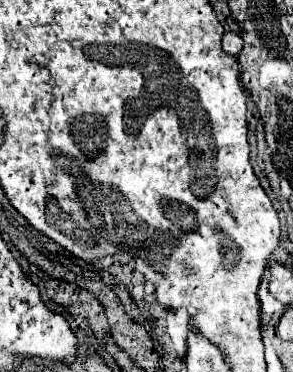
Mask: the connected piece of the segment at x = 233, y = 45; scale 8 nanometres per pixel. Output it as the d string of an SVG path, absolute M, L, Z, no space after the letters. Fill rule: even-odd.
M227 31L227 33L223 35L221 43L223 43L223 49L225 49L229 55L239 55L239 51L241 51L241 47L243 47L243 39L239 37L237 31Z

